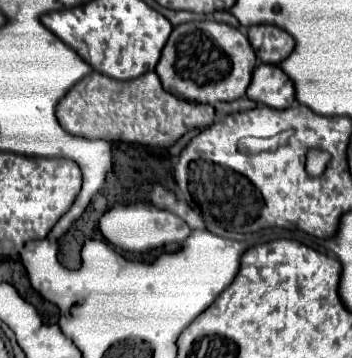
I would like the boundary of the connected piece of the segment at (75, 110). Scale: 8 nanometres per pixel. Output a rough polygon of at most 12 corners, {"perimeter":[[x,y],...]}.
{"perimeter":[[155,71],[83,77],[57,103],[71,135],[171,147],[215,109]]}

